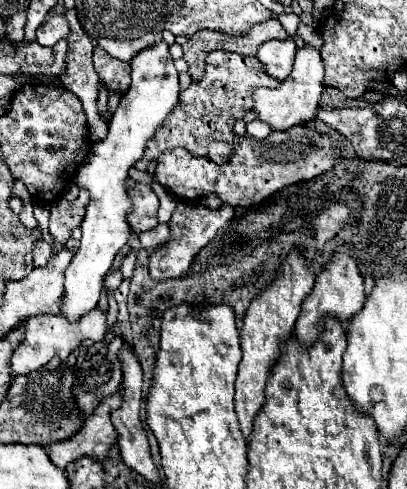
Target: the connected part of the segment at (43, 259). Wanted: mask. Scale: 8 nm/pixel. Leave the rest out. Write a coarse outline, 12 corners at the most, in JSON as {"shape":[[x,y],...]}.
{"shape":[[46,240],[34,244],[34,266],[44,266],[52,256]]}

